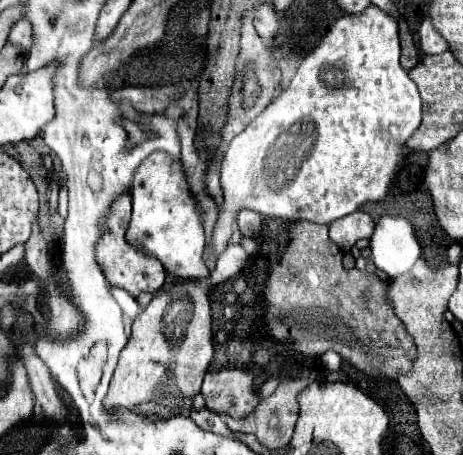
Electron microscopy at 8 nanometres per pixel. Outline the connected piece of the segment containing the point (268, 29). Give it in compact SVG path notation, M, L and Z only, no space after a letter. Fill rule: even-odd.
M268 2L260 4L258 10L254 12L254 28L256 28L256 32L264 40L272 42L274 36L278 34L278 24L280 24L280 16L278 16L278 12L274 12L272 4L268 4Z

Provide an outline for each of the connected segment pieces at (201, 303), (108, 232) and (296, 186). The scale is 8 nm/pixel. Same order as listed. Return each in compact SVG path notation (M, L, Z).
M190 278L156 298L136 316L132 334L124 346L104 406L124 406L146 416L170 418L188 414L194 394L200 392L204 374L212 362L212 312L208 298L210 280Z
M130 196L118 198L118 202L112 204L112 214L108 216L104 230L102 230L102 238L96 246L96 258L100 262L100 266L104 268L104 274L108 278L108 282L116 288L126 290L128 294L132 294L134 298L142 292L158 292L164 284L164 266L156 260L156 256L148 256L142 254L140 250L136 250L134 246L128 244L126 240L126 228L130 224Z
M368 6L354 16L338 18L320 44L306 54L292 82L282 94L230 144L222 158L220 182L224 208L214 228L212 248L216 256L226 250L236 228L236 210L248 208L262 216L278 216L288 222L308 220L332 224L364 202L382 200L398 172L406 140L422 122L422 100L416 84L400 66L398 22L378 6Z

